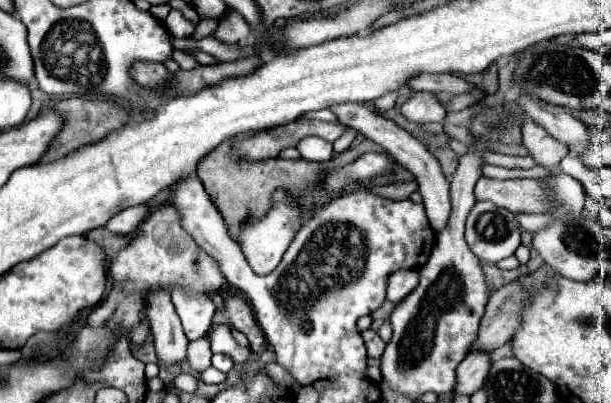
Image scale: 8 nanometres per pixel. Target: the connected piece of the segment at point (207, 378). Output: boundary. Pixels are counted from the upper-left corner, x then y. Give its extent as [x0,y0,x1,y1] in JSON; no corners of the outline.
[201,366,226,384]

